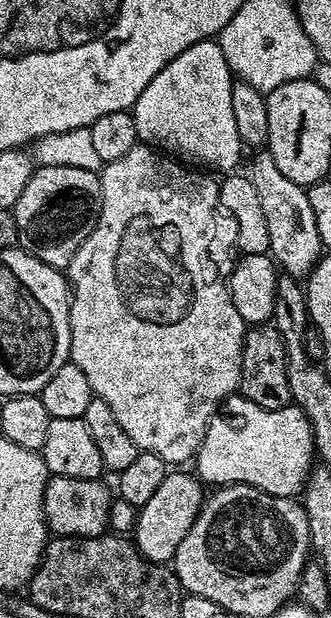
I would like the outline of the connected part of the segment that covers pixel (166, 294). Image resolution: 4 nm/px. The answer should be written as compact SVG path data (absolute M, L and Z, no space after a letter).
M136 143L126 155L121 155L121 159L113 159L104 164L99 173L99 182L101 183L101 195L103 202L101 203L101 215L97 219L97 227L93 227L93 231L89 235L89 239L85 239L85 243L81 243L81 247L77 247L77 251L73 255L73 259L67 265L65 276L69 282L69 296L71 298L71 310L69 311L69 327L71 328L71 355L70 364L81 367L81 371L85 375L85 379L89 379L89 387L92 394L101 399L105 399L105 403L109 403L109 408L113 410L113 415L117 418L117 423L121 423L121 428L125 430L125 435L129 435L129 439L133 439L133 443L137 443L137 447L144 453L152 453L166 461L168 466L179 467L182 461L190 462L194 458L195 452L201 447L201 443L205 439L205 431L209 427L212 417L215 416L220 405L232 396L238 390L239 380L241 379L241 355L243 354L243 336L248 331L248 326L243 324L241 315L237 315L237 307L233 307L231 296L229 295L229 287L227 279L231 276L231 267L233 258L236 256L235 235L233 232L233 222L223 205L219 201L219 181L214 176L208 175L206 172L200 171L195 167L188 167L186 164L180 163L178 160L172 159L170 156L164 155L162 152L156 151L152 146L142 143Z

